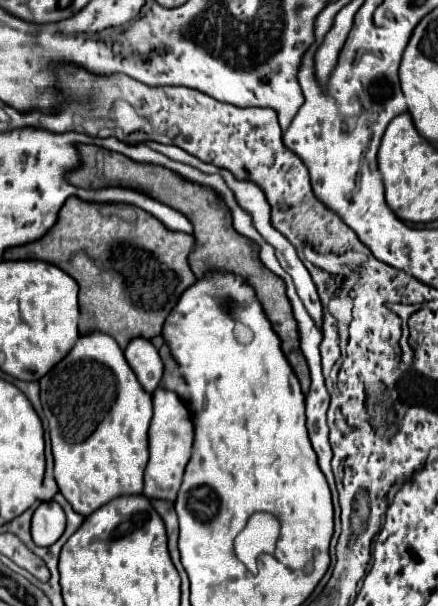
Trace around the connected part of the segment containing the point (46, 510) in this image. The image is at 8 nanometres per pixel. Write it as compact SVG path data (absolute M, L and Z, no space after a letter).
M41 503L35 513L33 513L33 521L31 521L31 535L33 541L39 547L49 547L53 545L65 531L65 513L63 509L55 503Z

